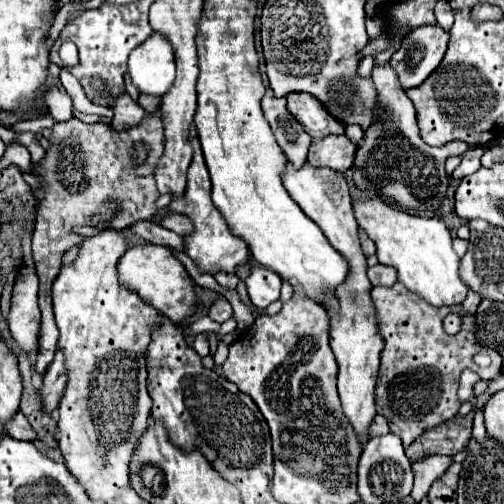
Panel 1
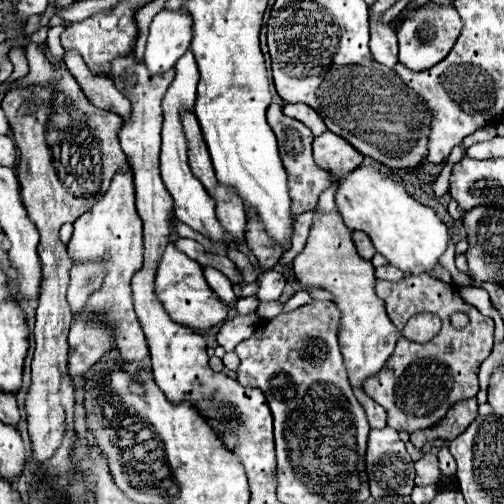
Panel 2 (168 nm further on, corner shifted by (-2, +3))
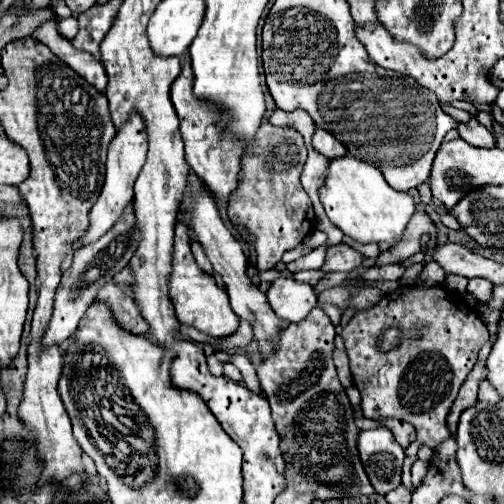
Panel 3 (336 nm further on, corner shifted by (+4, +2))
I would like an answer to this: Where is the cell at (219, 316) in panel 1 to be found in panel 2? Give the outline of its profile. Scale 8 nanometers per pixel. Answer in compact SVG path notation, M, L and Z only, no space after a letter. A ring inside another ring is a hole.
M206 266L206 268L204 268L204 278L206 278L208 286L214 290L214 294L220 298L222 304L226 304L226 306L234 306L234 304L238 302L234 290L232 290L230 280L228 280L220 270Z

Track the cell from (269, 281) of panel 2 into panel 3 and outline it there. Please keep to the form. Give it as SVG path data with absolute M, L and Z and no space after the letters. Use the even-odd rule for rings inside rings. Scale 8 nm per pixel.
M276 279L268 289L268 301L274 313L292 323L302 321L316 307L316 293L308 283L296 279Z

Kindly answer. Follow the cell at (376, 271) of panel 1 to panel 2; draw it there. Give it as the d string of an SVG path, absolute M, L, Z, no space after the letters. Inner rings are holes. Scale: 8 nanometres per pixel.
M386 264L386 266L376 268L376 278L378 278L378 280L392 280L392 282L396 282L396 280L402 280L404 274L402 274L398 268Z

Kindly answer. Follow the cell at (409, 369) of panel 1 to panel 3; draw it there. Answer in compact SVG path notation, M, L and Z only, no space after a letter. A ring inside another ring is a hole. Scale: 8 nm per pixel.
M412 287L412 289L400 289L390 295L384 295L374 307L368 311L356 313L350 323L344 327L342 337L346 343L346 353L350 357L350 371L354 385L358 387L362 395L362 413L368 419L380 419L380 417L396 417L402 421L408 421L414 425L418 433L418 443L424 443L428 447L440 445L444 439L450 437L450 431L446 427L448 411L458 395L460 385L464 383L466 375L472 371L480 347L488 341L488 329L484 321L480 319L480 313L474 307L468 307L462 303L464 299L456 295L454 291L444 293L444 289L438 287ZM386 327L400 327L402 329L402 345L380 353L376 347L376 337Z

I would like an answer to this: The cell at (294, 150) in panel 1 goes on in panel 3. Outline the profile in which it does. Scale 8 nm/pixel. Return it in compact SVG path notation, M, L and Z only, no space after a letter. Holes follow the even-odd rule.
M264 121L256 133L252 149L242 157L238 187L228 201L228 217L234 225L244 225L254 235L258 271L272 269L282 255L302 243L316 225L312 201L300 185L300 173L306 163L306 147L300 133L286 127L272 127Z

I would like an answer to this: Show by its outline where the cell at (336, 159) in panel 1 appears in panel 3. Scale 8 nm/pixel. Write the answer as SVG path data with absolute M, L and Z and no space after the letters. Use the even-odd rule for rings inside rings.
M316 129L312 145L318 153L322 153L326 159L334 159L334 157L342 157L346 155L344 145L340 145L340 141L336 141L336 137L332 137L332 133L324 131L324 129Z

